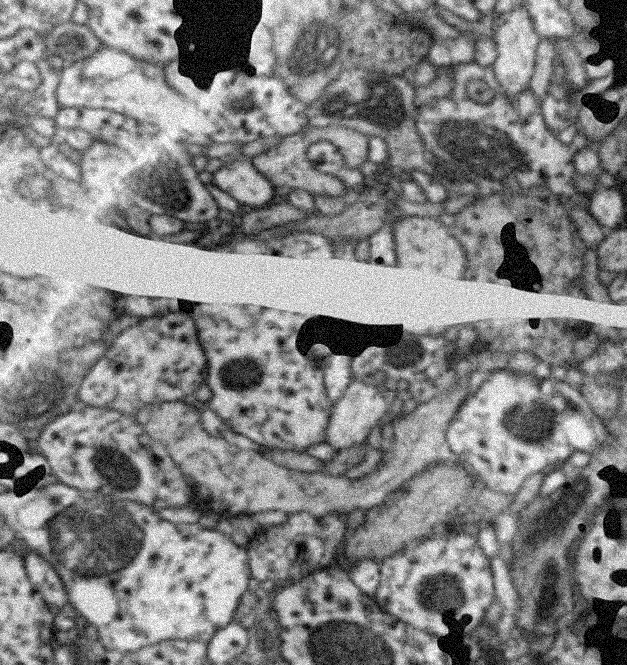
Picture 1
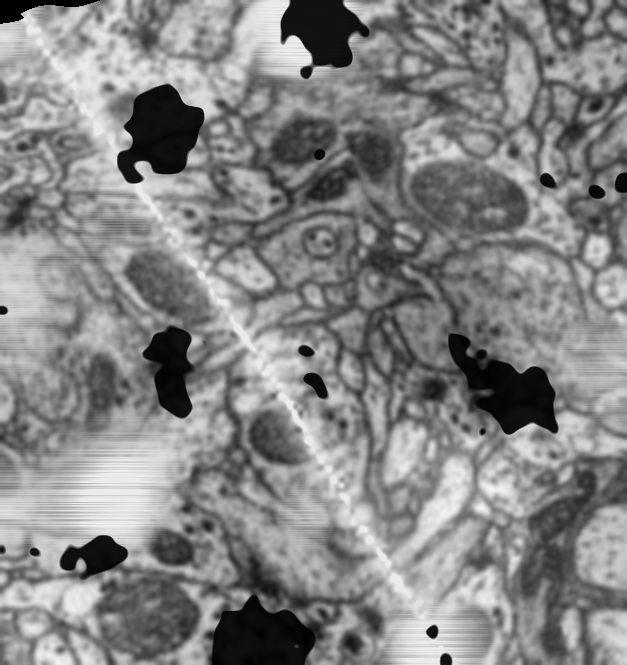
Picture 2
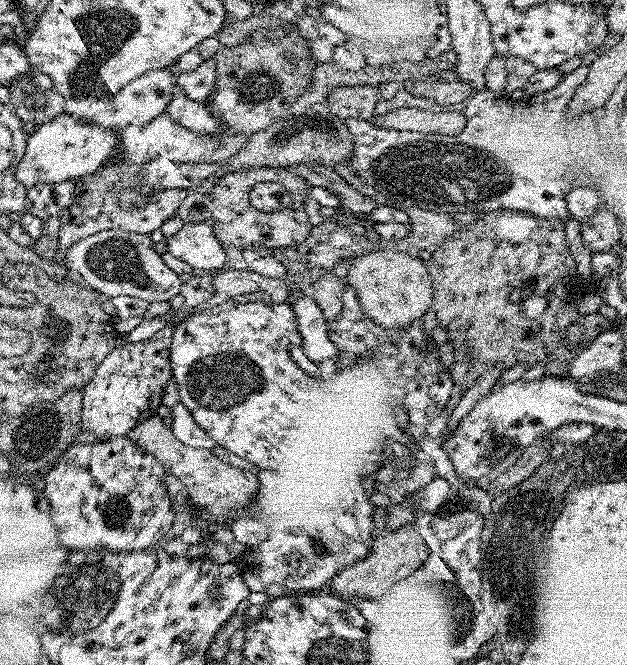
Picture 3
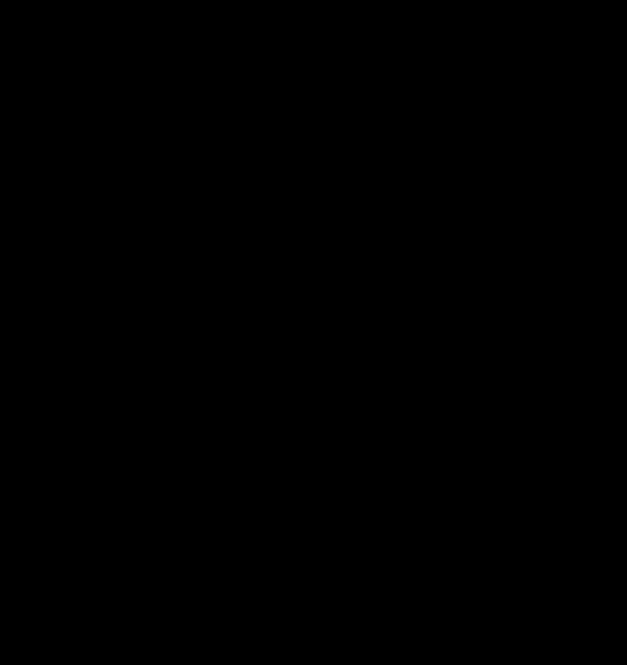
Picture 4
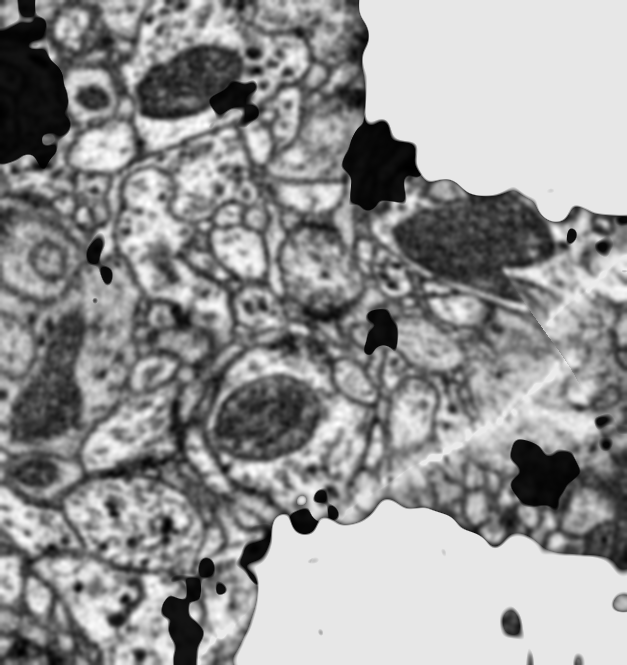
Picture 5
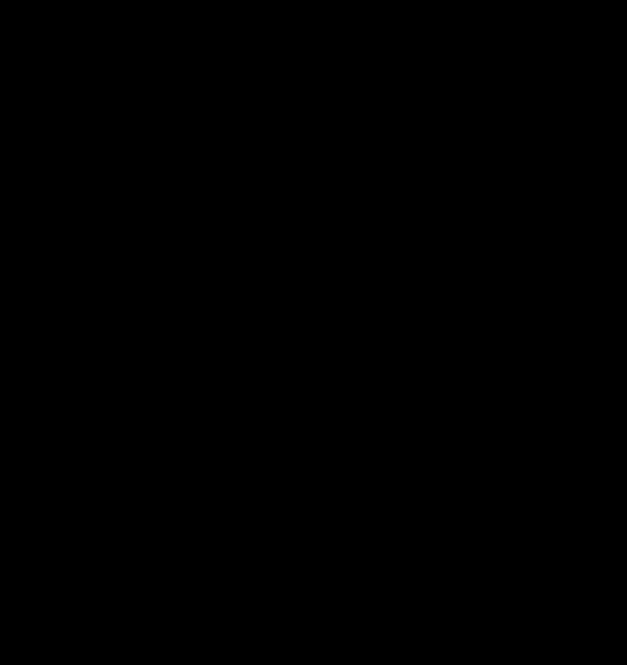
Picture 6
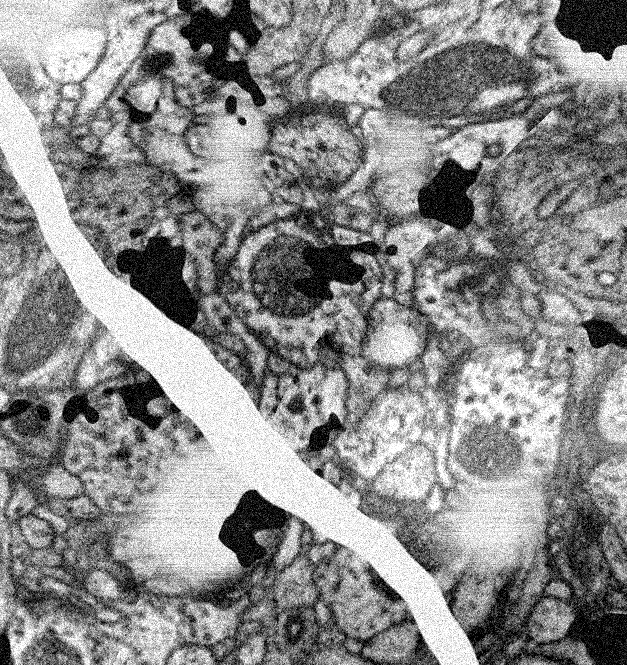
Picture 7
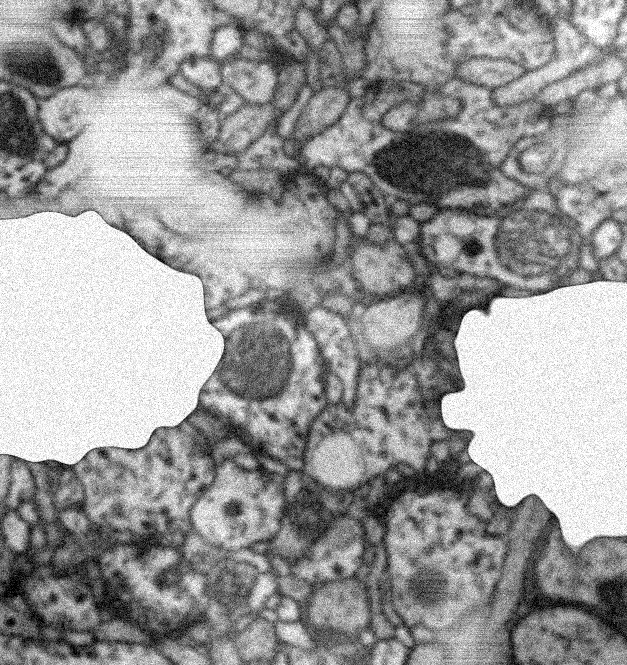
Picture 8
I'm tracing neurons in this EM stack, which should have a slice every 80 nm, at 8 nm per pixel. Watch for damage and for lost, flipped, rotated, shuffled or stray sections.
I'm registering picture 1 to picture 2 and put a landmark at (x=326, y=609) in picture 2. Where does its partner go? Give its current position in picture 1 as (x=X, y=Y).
(x=273, y=517)

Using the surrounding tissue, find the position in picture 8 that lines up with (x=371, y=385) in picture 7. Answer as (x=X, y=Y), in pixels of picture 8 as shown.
(x=315, y=497)

